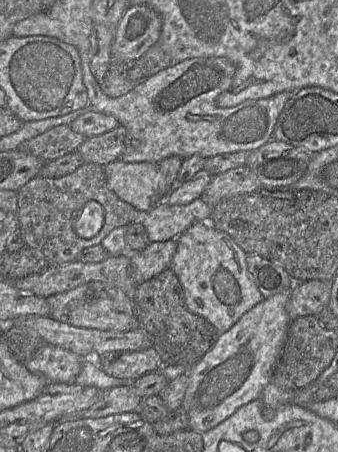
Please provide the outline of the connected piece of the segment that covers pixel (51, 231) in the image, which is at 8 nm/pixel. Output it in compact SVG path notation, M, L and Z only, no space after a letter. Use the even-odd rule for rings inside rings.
M85 163L73 173L59 178L37 175L16 192L18 232L22 235L25 245L40 254L49 263L64 264L76 260L83 249L101 244L114 228L138 222L141 214L109 189L103 166L95 163ZM92 200L102 205L104 223L95 236L85 239L79 237L75 232L74 219L85 203Z

